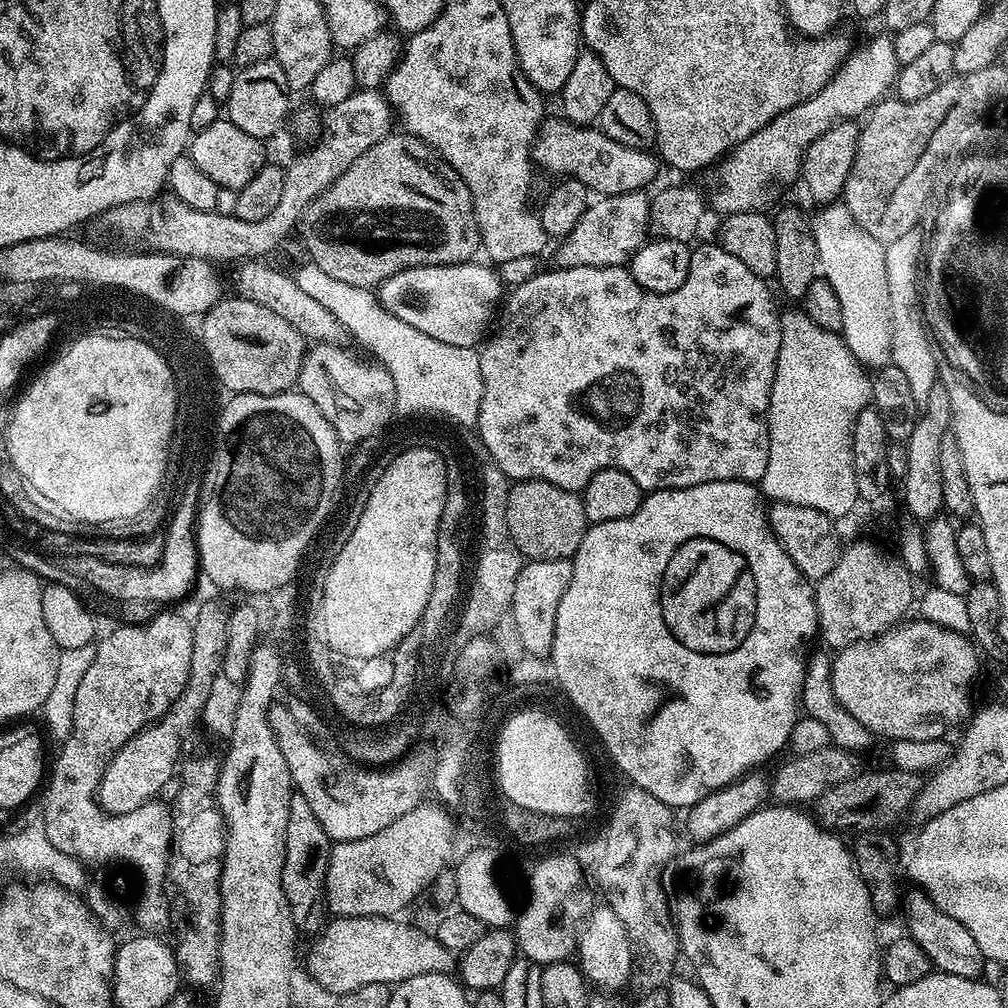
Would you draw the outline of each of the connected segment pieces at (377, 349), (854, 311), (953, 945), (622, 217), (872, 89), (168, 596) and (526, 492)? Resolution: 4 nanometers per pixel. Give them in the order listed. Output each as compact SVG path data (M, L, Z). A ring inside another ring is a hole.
M304 262L300 269L295 269L294 275L301 290L326 306L326 310L342 322L345 333L373 352L370 354L383 364L390 378L394 378L394 386L399 388L400 408L405 412L427 409L437 417L447 416L452 422L456 418L471 421L480 413L484 383L480 353L476 348L446 346L446 342L438 342L438 338L430 338L422 334L422 330L414 330L414 326L402 322L402 318L394 318L390 310L383 308L373 289L338 282L330 278L322 266Z
M843 202L825 204L819 211L816 220L814 216L816 245L820 255L819 271L823 279L834 286L834 294L838 294L838 306L842 306L842 335L846 346L865 369L884 368L892 363L892 323L890 290L886 290L885 245L866 234L866 230L854 222L854 214L850 214Z
M915 890L907 893L902 904L902 913L908 919L907 935L912 937L918 946L926 954L926 958L932 964L933 969L938 972L953 972L959 976L971 976L973 978L981 975L980 971L986 966L986 959L982 950L978 948L978 943L966 927L957 919L950 917L943 912L940 907L933 902L927 892Z
M645 191L597 197L589 203L578 225L561 239L556 252L555 265L559 268L574 266L621 267L629 263L633 254L648 238L649 195ZM597 200L597 201L596 201Z
M884 35L866 41L861 48L859 45L851 54L845 55L840 69L822 90L815 92L806 102L778 114L778 118L743 140L732 149L727 159L715 165L716 177L706 188L707 203L713 213L764 212L776 187L800 176L800 164L814 138L822 138L826 130L843 120L863 117L893 91L902 65L898 62L898 54L894 54L892 36Z
M184 488L184 497L180 505L171 513L167 521L165 552L161 561L152 568L139 568L130 565L114 565L110 562L100 561L98 558L90 560L72 560L68 568L72 572L80 572L84 580L92 580L96 588L104 588L104 592L112 592L112 596L140 596L140 606L160 604L156 606L172 606L175 600L180 600L196 584L196 572L201 571L200 554L196 550L196 526L198 523L199 489Z
M521 480L513 483L508 490L505 518L516 551L528 560L571 558L590 527L583 499L577 493L562 490L562 486L554 486L545 480Z

